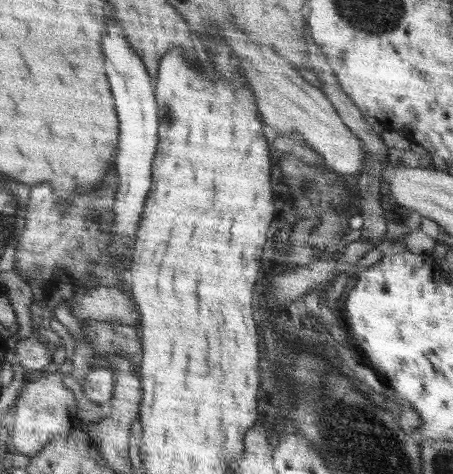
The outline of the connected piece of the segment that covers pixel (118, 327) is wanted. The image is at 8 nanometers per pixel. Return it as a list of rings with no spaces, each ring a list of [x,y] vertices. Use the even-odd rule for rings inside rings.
[[[88,321],[84,325],[84,331],[88,340],[92,342],[94,350],[99,355],[112,354],[138,354],[140,352],[140,337],[142,339],[142,328],[125,325],[118,322]]]

